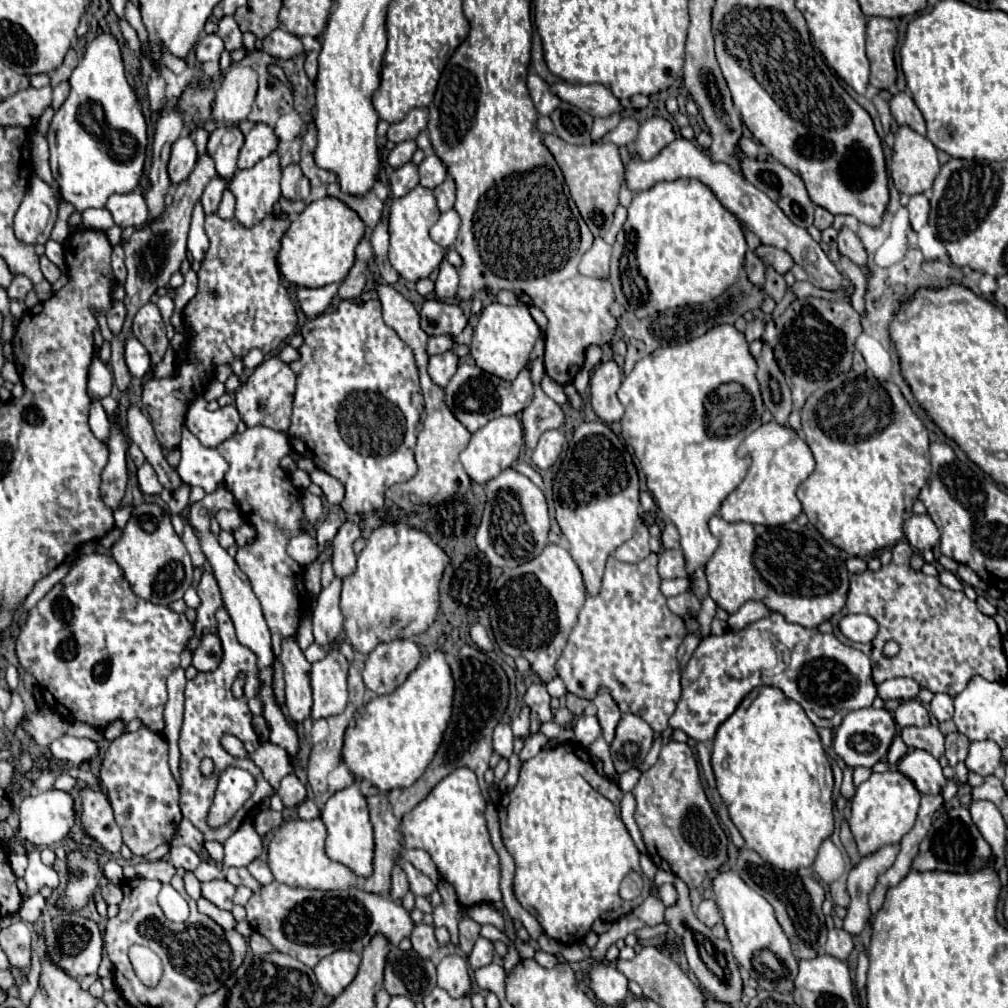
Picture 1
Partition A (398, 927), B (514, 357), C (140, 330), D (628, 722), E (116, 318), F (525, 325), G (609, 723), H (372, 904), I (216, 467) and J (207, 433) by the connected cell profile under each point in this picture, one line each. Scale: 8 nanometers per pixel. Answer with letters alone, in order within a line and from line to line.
A H
B F
C
D
E
G
I
J

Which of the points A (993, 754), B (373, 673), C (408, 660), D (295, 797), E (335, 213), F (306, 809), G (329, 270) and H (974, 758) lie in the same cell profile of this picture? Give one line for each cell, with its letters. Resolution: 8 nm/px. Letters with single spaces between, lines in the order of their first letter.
A H
B C
D
E G
F

